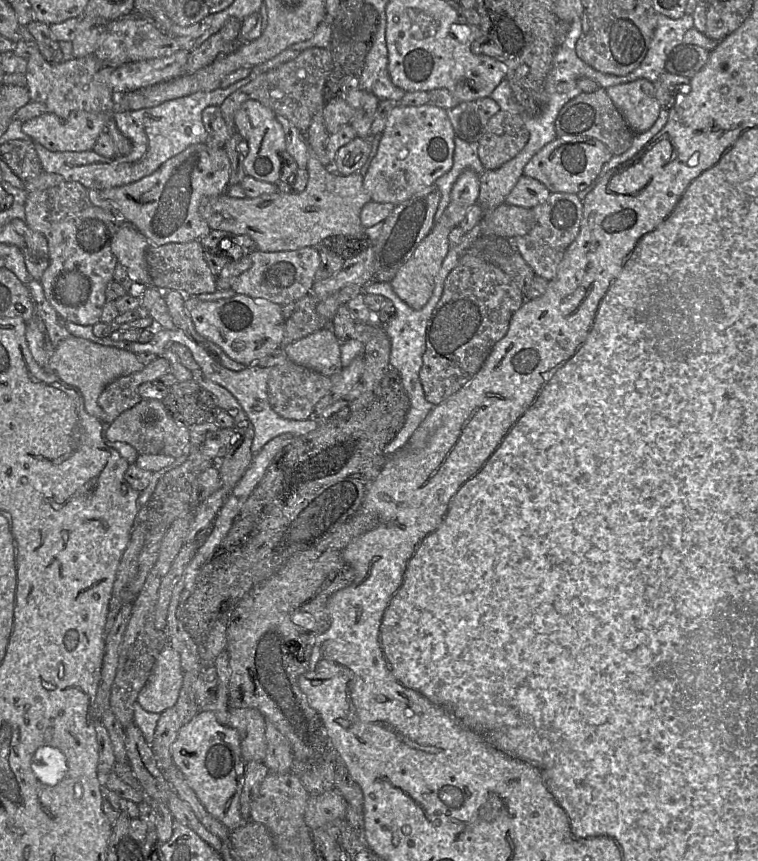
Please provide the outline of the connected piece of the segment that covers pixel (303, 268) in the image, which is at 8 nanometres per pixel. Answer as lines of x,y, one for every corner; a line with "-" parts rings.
317,247
277,252
255,250
249,256
250,268
244,271
230,287
236,294
245,294
255,300
268,300
284,306
311,293
315,274
320,265

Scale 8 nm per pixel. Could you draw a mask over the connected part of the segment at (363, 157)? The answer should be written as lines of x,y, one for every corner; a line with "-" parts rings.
370,136
367,138
355,137
338,150
332,169
342,176
358,172
365,164
371,148

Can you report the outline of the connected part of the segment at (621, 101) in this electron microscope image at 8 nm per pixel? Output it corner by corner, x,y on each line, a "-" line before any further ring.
638,79
610,86
606,92
633,132
645,132
657,120
661,106
653,82

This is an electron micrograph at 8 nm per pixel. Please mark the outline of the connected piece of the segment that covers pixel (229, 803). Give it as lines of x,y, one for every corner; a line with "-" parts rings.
200,710
180,729
171,753
174,764
205,808
230,831
240,827
245,822
240,796
247,762
242,755
239,732
221,724
213,712

